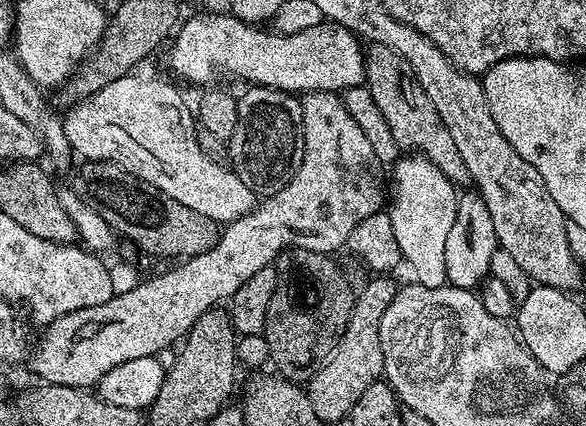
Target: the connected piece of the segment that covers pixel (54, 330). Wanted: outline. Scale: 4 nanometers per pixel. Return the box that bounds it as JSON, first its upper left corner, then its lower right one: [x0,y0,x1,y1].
[27,92,387,389]

